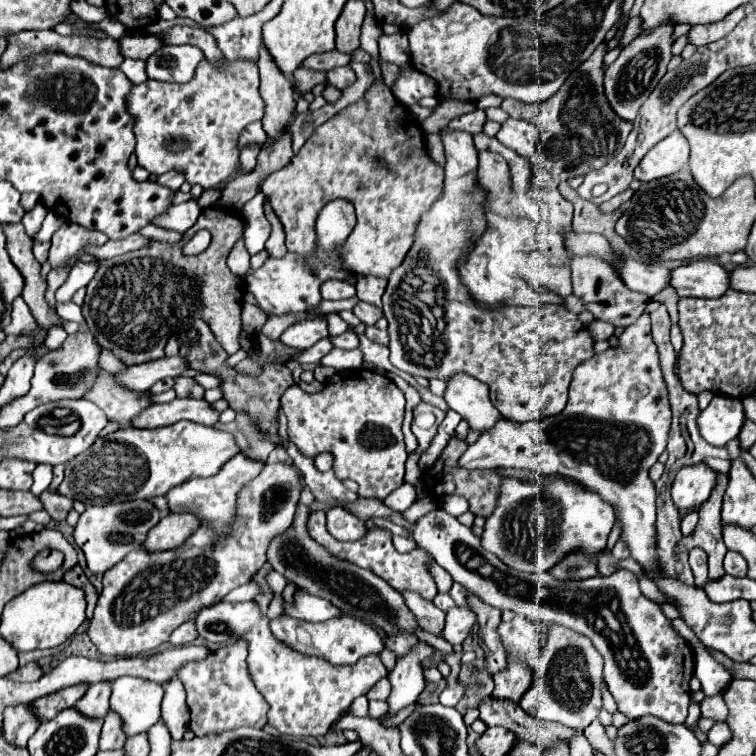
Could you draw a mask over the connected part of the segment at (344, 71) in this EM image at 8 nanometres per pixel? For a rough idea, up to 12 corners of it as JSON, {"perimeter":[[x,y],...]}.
{"perimeter":[[350,66],[332,68],[326,82],[338,90],[356,82]]}

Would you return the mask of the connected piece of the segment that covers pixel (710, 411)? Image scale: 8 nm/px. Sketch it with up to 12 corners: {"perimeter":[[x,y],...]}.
{"perimeter":[[716,394],[698,414],[700,436],[724,446],[740,434],[740,400]]}

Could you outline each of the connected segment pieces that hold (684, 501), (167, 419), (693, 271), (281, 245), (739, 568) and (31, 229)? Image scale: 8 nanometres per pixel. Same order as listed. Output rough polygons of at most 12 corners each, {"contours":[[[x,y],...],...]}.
{"contours":[[[708,464],[686,466],[672,484],[678,510],[708,500],[716,472]],[[174,398],[136,418],[136,428],[180,420],[214,426],[220,412],[204,398]],[[710,260],[672,270],[678,296],[720,298],[730,272]],[[268,198],[264,212],[272,226],[266,250],[274,258],[286,256],[285,234]],[[736,552],[724,558],[724,570],[746,576],[746,560]],[[38,202],[22,218],[28,236],[40,230],[44,204]]]}

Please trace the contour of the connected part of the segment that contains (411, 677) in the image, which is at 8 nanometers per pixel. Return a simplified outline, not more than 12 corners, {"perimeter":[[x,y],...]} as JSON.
{"perimeter":[[418,642],[408,658],[398,658],[388,676],[392,692],[390,722],[404,706],[418,700],[426,686],[420,662],[432,656],[426,642]]}

